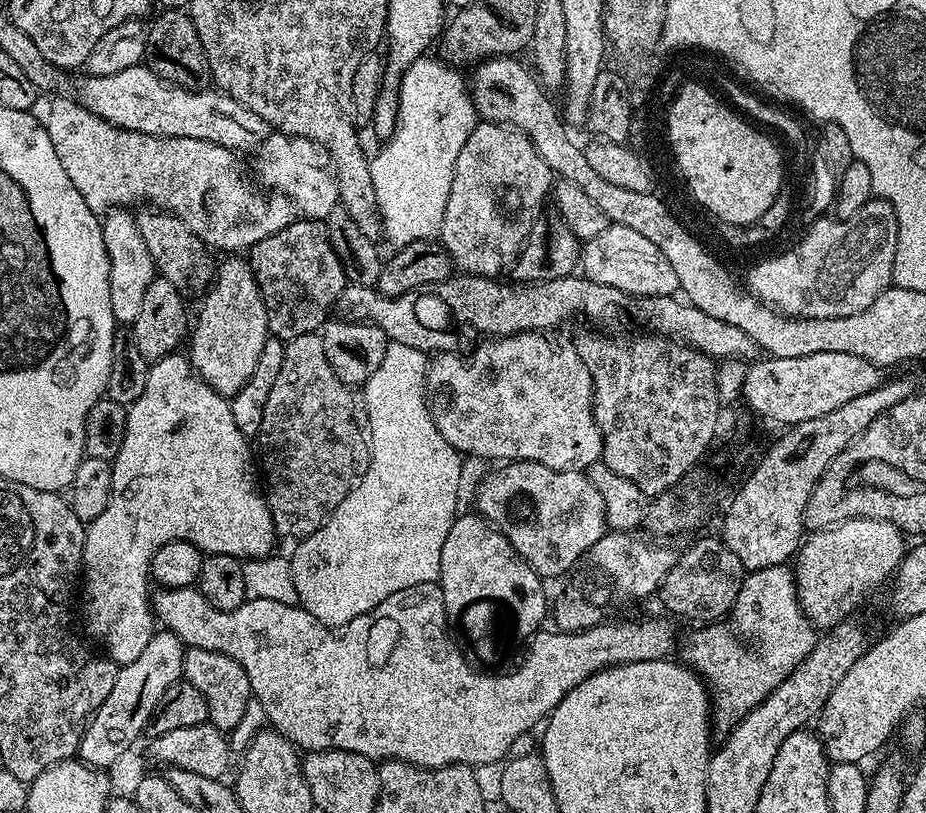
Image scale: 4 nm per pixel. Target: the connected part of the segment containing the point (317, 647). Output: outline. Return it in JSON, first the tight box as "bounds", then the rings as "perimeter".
{"bounds":[150,582,678,768],"perimeter":[[[436,582],[410,586],[406,590],[398,590],[398,594],[390,594],[390,598],[386,598],[386,602],[374,606],[374,610],[354,618],[339,630],[328,628],[322,622],[318,622],[318,618],[314,618],[314,614],[310,614],[305,608],[297,605],[283,605],[280,602],[271,601],[269,598],[247,599],[242,606],[238,606],[238,610],[223,612],[222,610],[214,610],[214,606],[210,606],[210,602],[206,602],[206,598],[202,598],[200,589],[196,586],[191,588],[160,588],[157,593],[157,596],[155,593],[150,600],[155,619],[159,623],[161,620],[164,623],[161,625],[167,631],[172,632],[188,648],[214,650],[234,658],[234,662],[238,662],[238,666],[242,666],[246,670],[246,678],[250,678],[253,697],[262,702],[265,721],[275,731],[284,735],[291,744],[295,744],[297,749],[317,752],[327,748],[337,748],[354,754],[362,754],[367,760],[373,762],[404,760],[407,764],[413,764],[415,768],[445,768],[451,764],[477,766],[503,761],[509,755],[514,740],[519,735],[531,733],[534,729],[532,727],[536,723],[539,725],[578,682],[593,676],[595,672],[600,672],[603,668],[613,668],[619,664],[629,664],[630,662],[646,662],[647,660],[662,660],[671,657],[673,655],[672,650],[676,644],[678,646],[676,628],[671,624],[673,621],[664,614],[659,614],[660,616],[644,616],[641,620],[616,620],[613,624],[605,622],[596,624],[592,628],[587,628],[581,632],[562,632],[559,630],[547,632],[547,630],[541,630],[534,633],[527,641],[528,649],[524,652],[524,661],[517,666],[516,672],[504,672],[501,676],[491,676],[488,672],[475,672],[464,661],[464,656],[456,649],[455,642],[448,637],[450,613],[444,605],[444,592],[440,589],[439,583]]]}

